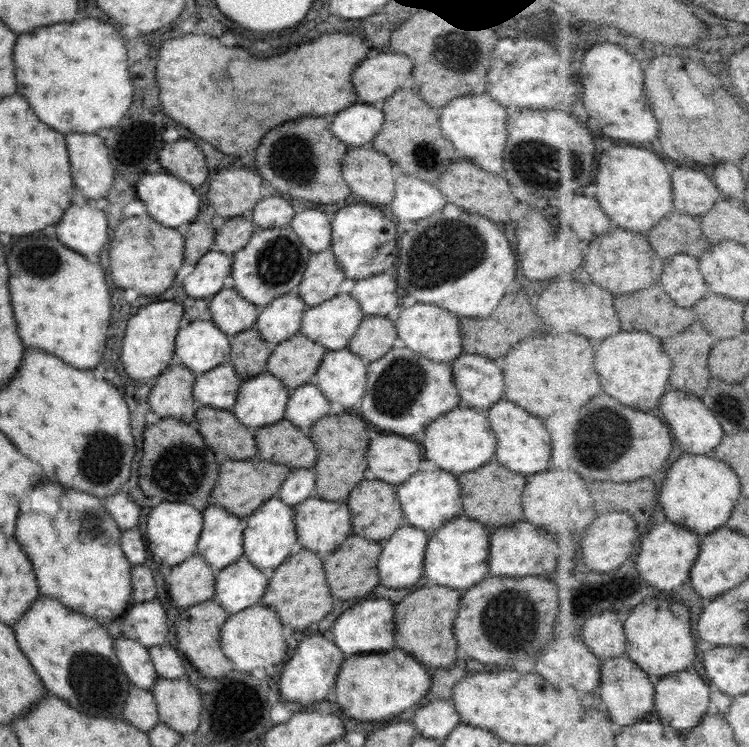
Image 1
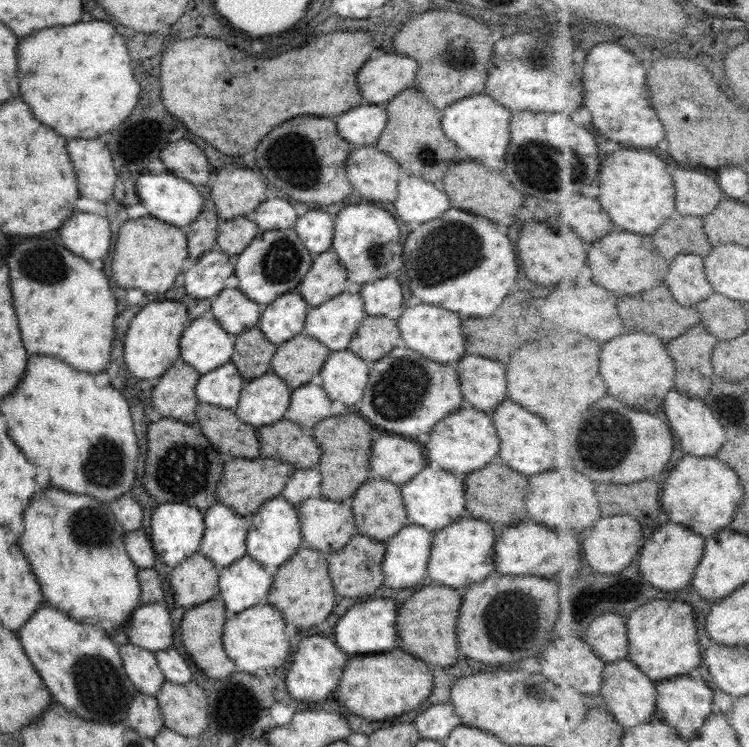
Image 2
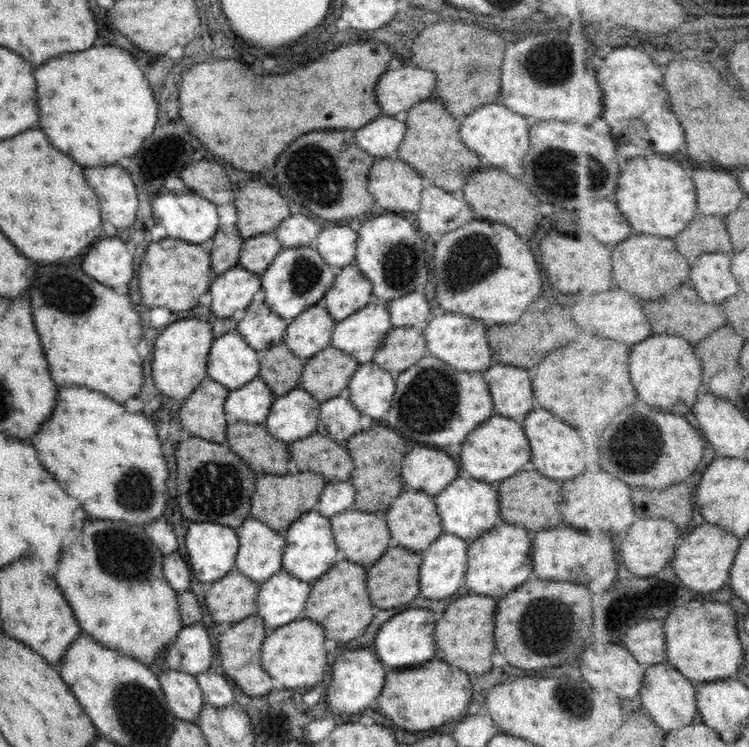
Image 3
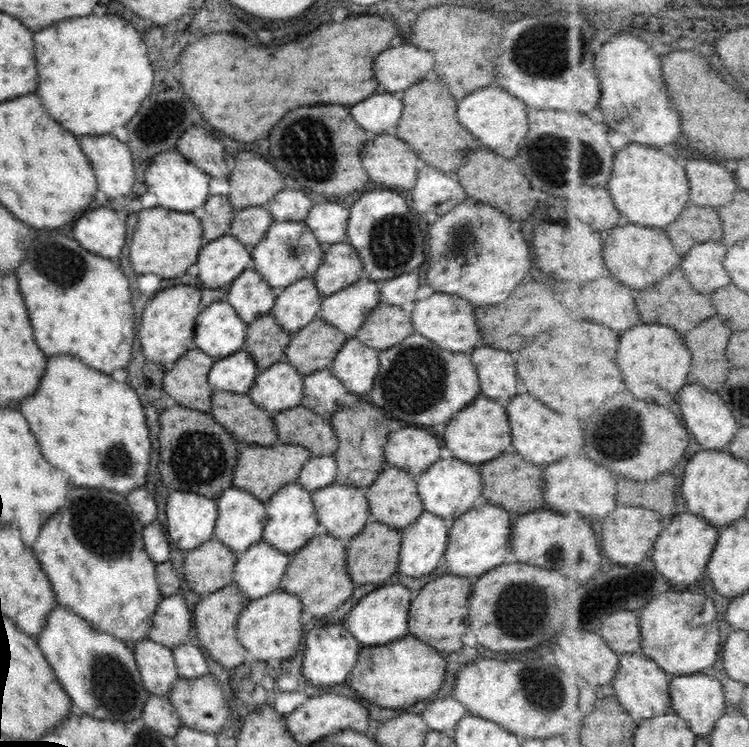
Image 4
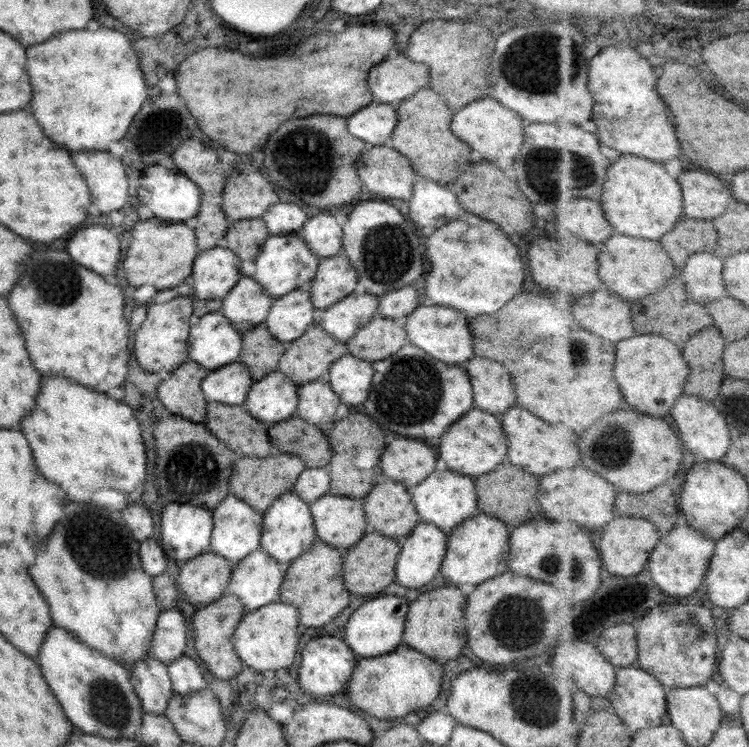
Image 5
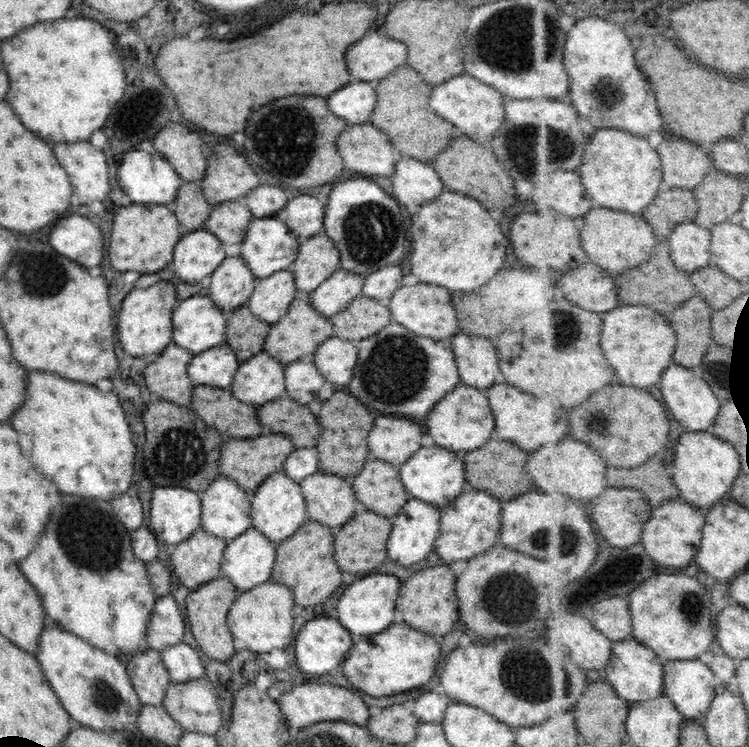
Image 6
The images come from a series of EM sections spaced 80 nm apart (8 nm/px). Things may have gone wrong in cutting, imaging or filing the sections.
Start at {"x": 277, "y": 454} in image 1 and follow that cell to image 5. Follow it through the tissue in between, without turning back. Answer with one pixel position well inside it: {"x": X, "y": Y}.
{"x": 294, "y": 437}

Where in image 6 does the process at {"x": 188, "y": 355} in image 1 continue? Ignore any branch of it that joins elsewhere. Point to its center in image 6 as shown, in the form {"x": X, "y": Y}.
{"x": 197, "y": 324}

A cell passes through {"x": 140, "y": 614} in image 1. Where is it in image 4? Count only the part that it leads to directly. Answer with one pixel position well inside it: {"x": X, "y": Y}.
{"x": 169, "y": 627}

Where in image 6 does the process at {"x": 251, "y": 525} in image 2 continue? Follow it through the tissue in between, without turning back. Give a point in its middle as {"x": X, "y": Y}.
{"x": 277, "y": 509}

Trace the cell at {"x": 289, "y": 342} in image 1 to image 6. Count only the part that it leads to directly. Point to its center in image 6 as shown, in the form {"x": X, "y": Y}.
{"x": 296, "y": 335}

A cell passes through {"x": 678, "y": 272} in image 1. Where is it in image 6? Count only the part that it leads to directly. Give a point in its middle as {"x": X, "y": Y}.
{"x": 691, "y": 244}

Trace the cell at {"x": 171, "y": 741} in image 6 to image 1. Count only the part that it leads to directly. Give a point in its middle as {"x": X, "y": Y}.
{"x": 140, "y": 710}

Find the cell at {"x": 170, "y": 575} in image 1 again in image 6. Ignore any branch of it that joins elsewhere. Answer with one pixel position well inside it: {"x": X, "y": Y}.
{"x": 195, "y": 562}

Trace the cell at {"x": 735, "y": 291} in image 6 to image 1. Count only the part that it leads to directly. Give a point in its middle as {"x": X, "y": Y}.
{"x": 724, "y": 317}

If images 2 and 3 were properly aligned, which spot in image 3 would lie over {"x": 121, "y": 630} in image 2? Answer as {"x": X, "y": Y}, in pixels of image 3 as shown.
{"x": 156, "y": 651}

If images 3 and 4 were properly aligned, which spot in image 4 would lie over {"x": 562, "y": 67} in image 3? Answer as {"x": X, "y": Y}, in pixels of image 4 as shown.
{"x": 558, "y": 51}

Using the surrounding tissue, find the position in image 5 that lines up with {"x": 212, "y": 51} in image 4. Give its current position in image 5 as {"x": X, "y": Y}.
{"x": 203, "y": 63}

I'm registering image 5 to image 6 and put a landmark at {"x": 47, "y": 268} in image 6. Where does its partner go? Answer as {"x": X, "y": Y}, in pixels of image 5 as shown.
{"x": 67, "y": 280}

